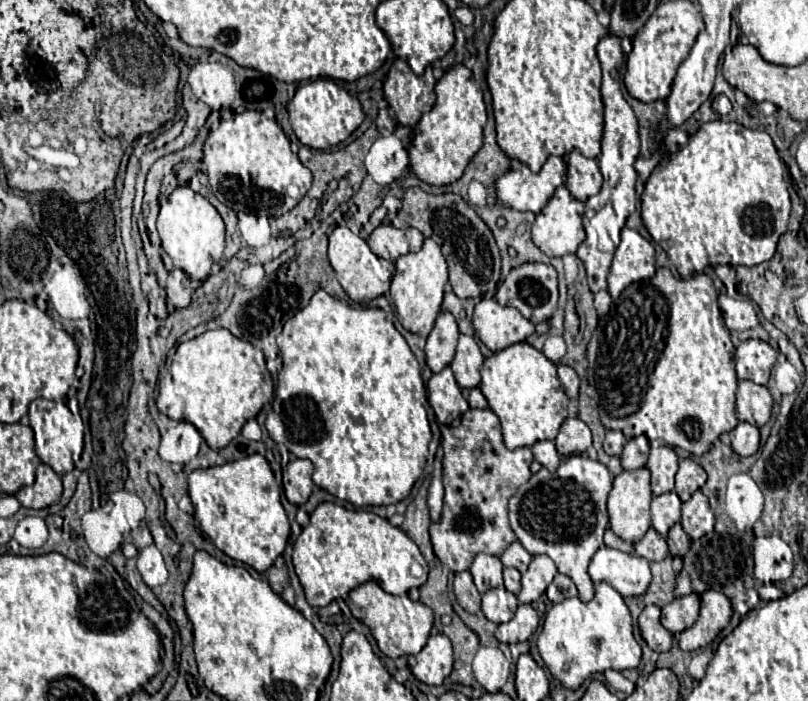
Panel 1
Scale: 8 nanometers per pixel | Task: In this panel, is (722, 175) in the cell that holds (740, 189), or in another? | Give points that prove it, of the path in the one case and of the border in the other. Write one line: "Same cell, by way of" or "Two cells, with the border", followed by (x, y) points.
Same cell, by way of (727, 188)

